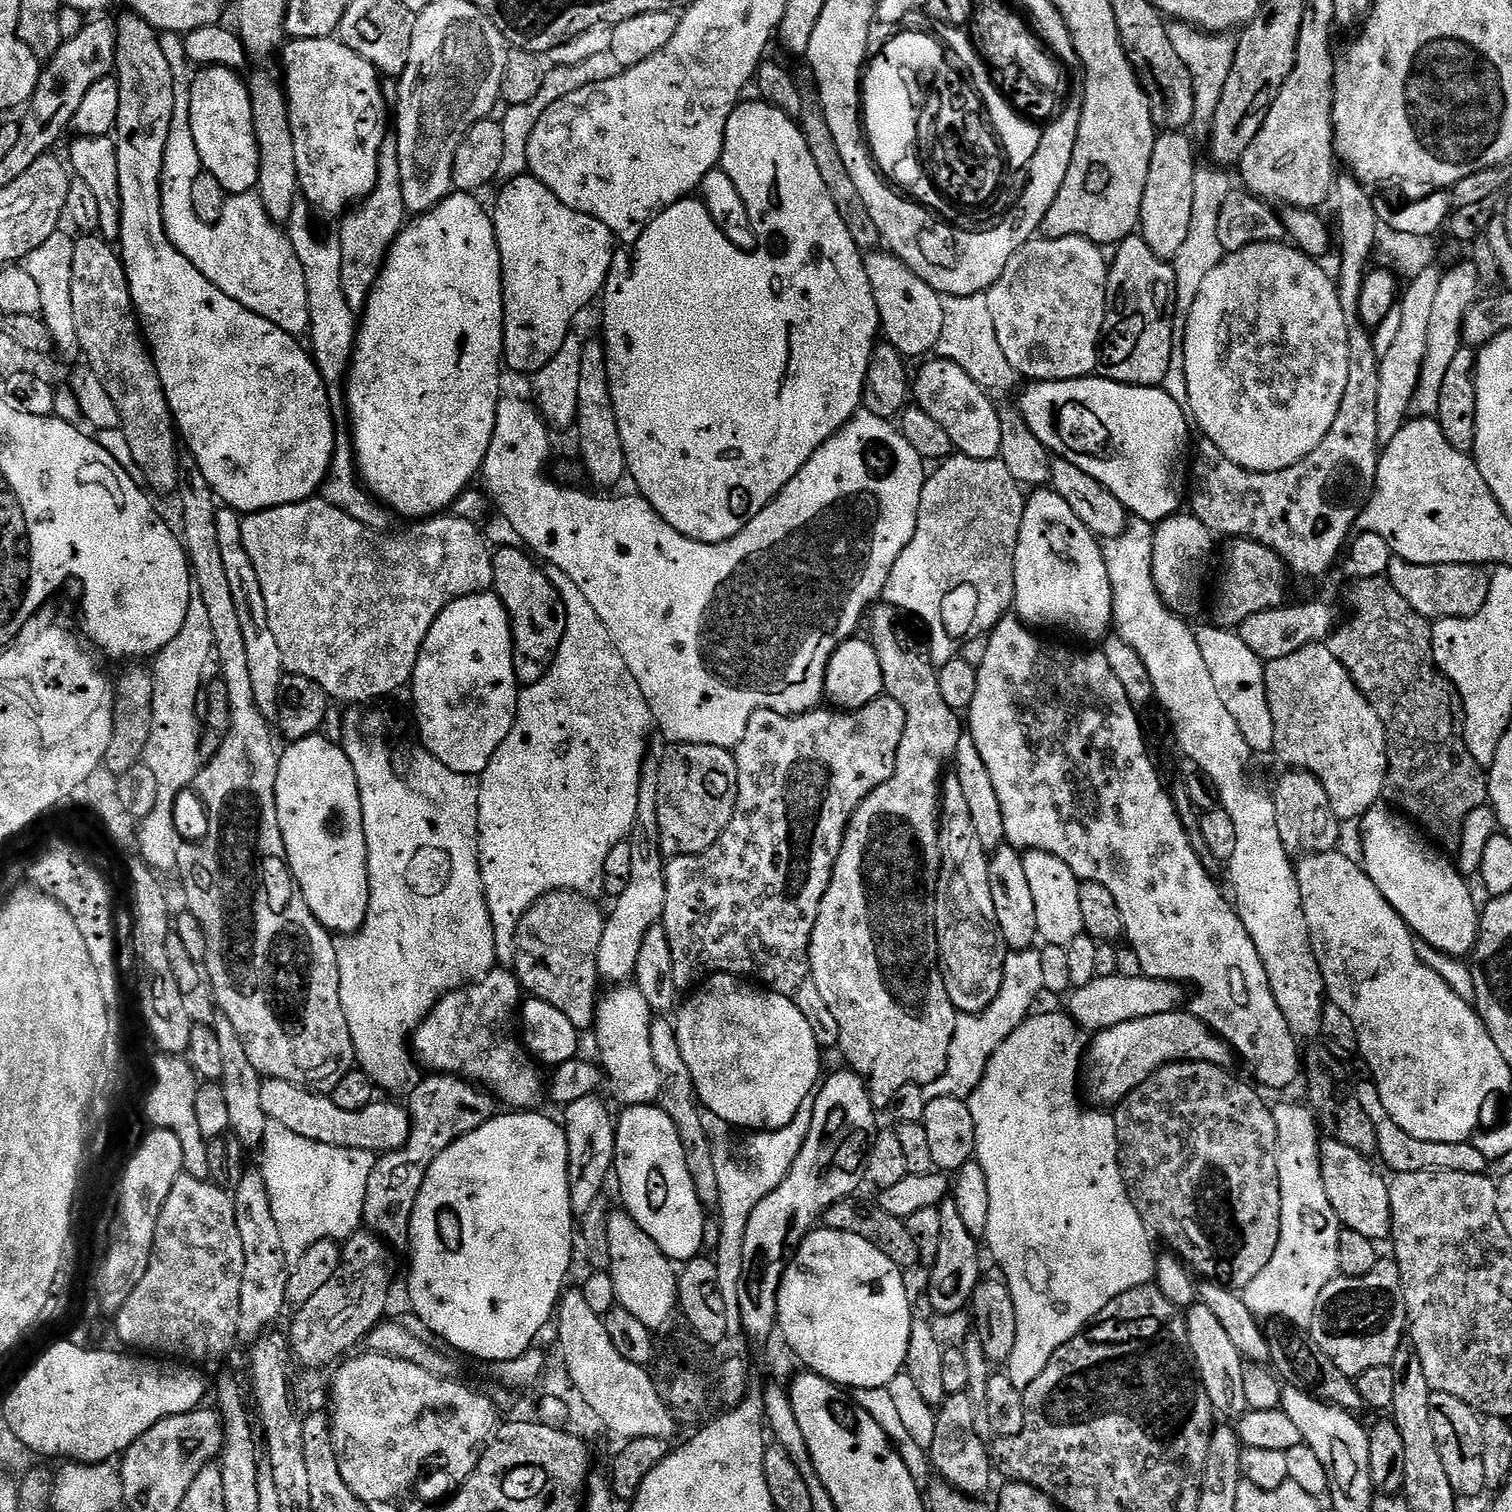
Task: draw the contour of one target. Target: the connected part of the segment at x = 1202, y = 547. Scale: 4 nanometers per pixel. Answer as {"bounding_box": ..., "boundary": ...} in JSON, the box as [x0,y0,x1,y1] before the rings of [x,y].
{"bounding_box":[1152,514,1212,618],"boundary":[[[1191,514],[1169,516],[1155,525],[1152,559],[1154,586],[1164,605],[1178,616],[1193,618],[1199,614],[1203,604],[1205,607],[1204,575],[1208,572],[1208,559],[1212,556],[1212,540],[1212,531]]]}

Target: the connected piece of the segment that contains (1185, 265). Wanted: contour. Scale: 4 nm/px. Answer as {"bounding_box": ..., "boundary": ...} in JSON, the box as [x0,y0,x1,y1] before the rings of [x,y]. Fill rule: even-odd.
{"bounding_box":[1162,166,1234,413],"boundary":[[[1220,166],[1197,167],[1194,174],[1194,210],[1190,214],[1190,234],[1186,234],[1186,242],[1182,242],[1176,257],[1170,261],[1172,272],[1176,276],[1174,285],[1174,307],[1172,309],[1172,353],[1170,354],[1170,370],[1166,370],[1166,378],[1162,385],[1164,392],[1182,406],[1182,410],[1190,413],[1190,394],[1186,390],[1186,366],[1184,365],[1184,335],[1186,322],[1190,314],[1190,306],[1194,306],[1194,298],[1202,290],[1202,282],[1206,282],[1206,274],[1214,270],[1226,253],[1222,242],[1218,242],[1218,214],[1222,210],[1222,202],[1234,191],[1234,184]]]}

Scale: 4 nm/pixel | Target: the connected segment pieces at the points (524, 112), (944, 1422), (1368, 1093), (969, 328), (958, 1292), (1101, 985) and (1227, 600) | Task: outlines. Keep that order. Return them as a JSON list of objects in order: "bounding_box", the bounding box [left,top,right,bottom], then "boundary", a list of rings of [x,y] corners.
[{"bounding_box":[499,50,624,182],"boundary":[[[605,50],[602,54],[594,54],[586,58],[586,62],[577,64],[562,64],[545,71],[542,90],[538,95],[530,98],[530,102],[522,102],[522,106],[511,106],[508,113],[500,120],[502,130],[502,166],[500,167],[499,179],[507,182],[516,179],[517,176],[528,172],[528,143],[530,134],[534,134],[534,126],[538,126],[538,118],[558,102],[558,98],[566,98],[566,94],[574,94],[574,90],[582,90],[582,86],[590,86],[594,82],[607,82],[609,78],[618,78],[618,74],[624,72],[622,62],[611,50]]]},{"bounding_box":[930,1392,994,1498],"boundary":[[[954,1392],[939,1405],[936,1413],[936,1429],[934,1442],[930,1449],[930,1464],[936,1467],[936,1472],[943,1483],[949,1484],[959,1492],[976,1498],[988,1488],[988,1483],[994,1477],[994,1465],[987,1443],[979,1440],[974,1434],[974,1408],[967,1392]]]},{"bounding_box":[1354,1083,1490,1174],"boundary":[[[1375,1083],[1355,1085],[1354,1091],[1358,1102],[1362,1102],[1362,1110],[1366,1110],[1366,1118],[1370,1118],[1370,1122],[1374,1122],[1374,1134],[1376,1135],[1376,1152],[1378,1156],[1384,1159],[1384,1164],[1388,1168],[1392,1168],[1393,1173],[1398,1172],[1461,1172],[1462,1174],[1484,1174],[1489,1171],[1490,1161],[1484,1157],[1482,1150],[1478,1150],[1471,1142],[1459,1144],[1458,1142],[1442,1142],[1435,1144],[1434,1142],[1422,1142],[1418,1138],[1410,1138],[1410,1134],[1406,1134],[1406,1130],[1402,1130],[1398,1126],[1398,1122],[1394,1122],[1394,1118],[1390,1118],[1390,1114],[1386,1114],[1386,1106],[1382,1106],[1382,1098],[1378,1094]]]},{"bounding_box":[934,292,1018,389],"boundary":[[[983,292],[969,296],[944,296],[942,334],[938,338],[934,352],[939,359],[949,360],[962,366],[962,370],[966,370],[966,374],[970,374],[970,378],[974,378],[974,382],[978,382],[978,386],[982,389],[1012,388],[1015,386],[1016,380],[1018,381],[1018,374],[1014,370],[1014,366],[1010,366],[1006,354],[1002,354],[1002,346],[998,346],[998,334],[994,334],[994,318],[990,318],[988,298]]]},{"bounding_box":[928,1198,982,1316],"boundary":[[[951,1198],[945,1199],[939,1205],[942,1214],[942,1235],[938,1241],[938,1258],[931,1264],[928,1276],[928,1300],[936,1312],[944,1316],[952,1316],[969,1307],[972,1303],[972,1295],[982,1278],[980,1272],[980,1248],[977,1237],[966,1230],[961,1215],[958,1214],[958,1206]]]},{"bounding_box":[1066,974,1185,1030],"boundary":[[[1119,974],[1110,978],[1097,976],[1095,980],[1075,989],[1067,997],[1069,1000],[1066,1011],[1081,1028],[1103,1030],[1110,1026],[1118,1026],[1122,1022],[1130,1022],[1134,1018],[1175,1012],[1183,1005],[1180,1003],[1184,1000],[1184,992],[1185,989],[1174,980],[1155,980],[1146,975],[1138,978],[1126,978]]]},{"bounding_box":[1211,538,1290,629],"boundary":[[[1232,538],[1224,548],[1224,557],[1220,560],[1220,581],[1216,584],[1216,597],[1211,597],[1211,623],[1217,628],[1235,629],[1250,614],[1258,614],[1262,610],[1279,608],[1285,603],[1284,595],[1288,592],[1290,573],[1274,550],[1262,546],[1253,540]]]}]

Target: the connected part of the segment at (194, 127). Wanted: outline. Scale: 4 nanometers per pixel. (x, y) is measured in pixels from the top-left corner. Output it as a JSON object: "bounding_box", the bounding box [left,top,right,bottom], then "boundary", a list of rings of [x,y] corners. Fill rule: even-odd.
{"bounding_box":[190,66,260,196],"boundary":[[[204,66],[193,75],[190,90],[190,130],[203,171],[218,178],[229,196],[253,191],[260,182],[260,155],[254,134],[252,99],[245,77],[230,68]]]}

